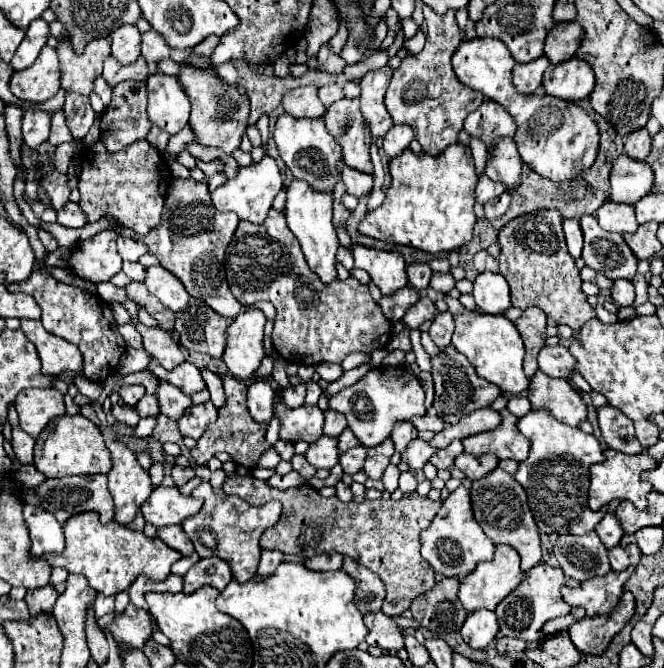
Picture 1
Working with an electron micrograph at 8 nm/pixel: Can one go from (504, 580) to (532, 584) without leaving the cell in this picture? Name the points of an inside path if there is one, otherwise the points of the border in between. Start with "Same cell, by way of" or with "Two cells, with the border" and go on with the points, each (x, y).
Two cells, with the border (494, 611), (498, 604), (512, 590), (517, 588), (517, 585), (525, 578), (525, 573)

